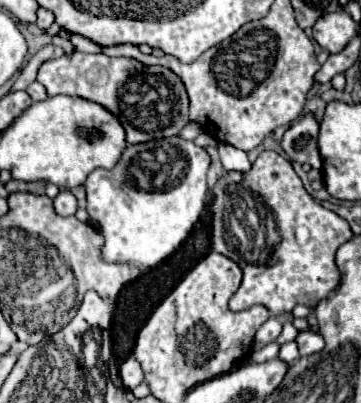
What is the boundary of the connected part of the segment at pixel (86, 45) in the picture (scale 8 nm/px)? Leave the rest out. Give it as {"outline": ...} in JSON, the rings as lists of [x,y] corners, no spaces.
{"outline":[[[74,34],[74,36],[72,36],[72,44],[74,44],[74,48],[80,50],[80,52],[92,52],[92,54],[98,54],[98,52],[100,52],[100,46],[98,46],[98,44],[94,44],[92,40],[88,40],[88,38],[80,36],[80,34]]]}

